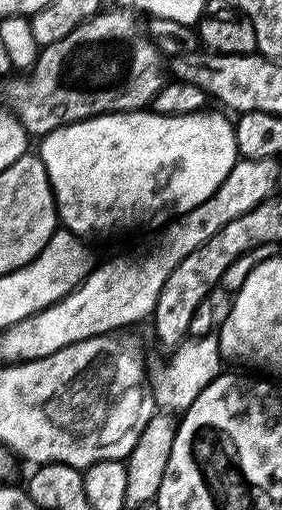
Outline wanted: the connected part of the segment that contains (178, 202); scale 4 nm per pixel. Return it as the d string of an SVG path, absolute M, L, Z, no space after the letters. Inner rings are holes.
M154 109L115 111L80 123L66 123L43 136L38 154L46 165L52 193L56 196L59 222L81 237L108 235L111 231L132 231L151 223L164 225L202 205L226 181L238 158L233 120L228 120L223 110L208 110L185 115L160 115Z

